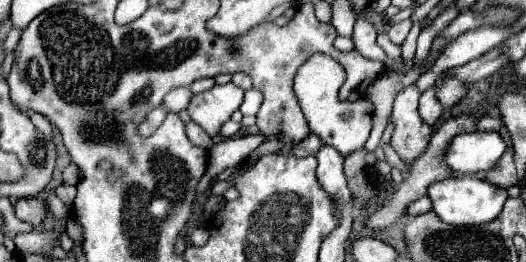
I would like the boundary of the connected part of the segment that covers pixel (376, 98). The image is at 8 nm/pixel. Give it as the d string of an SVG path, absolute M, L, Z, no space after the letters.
M426 60L418 66L414 66L408 74L396 74L396 72L386 72L382 74L380 78L376 78L376 82L368 88L368 94L366 98L376 106L374 110L374 116L372 116L372 132L370 132L370 138L366 140L366 150L374 152L378 142L380 142L380 136L390 120L390 112L392 112L392 100L394 100L394 94L398 94L400 86L402 84L408 84L408 82L416 82L418 76L424 72L426 68Z

